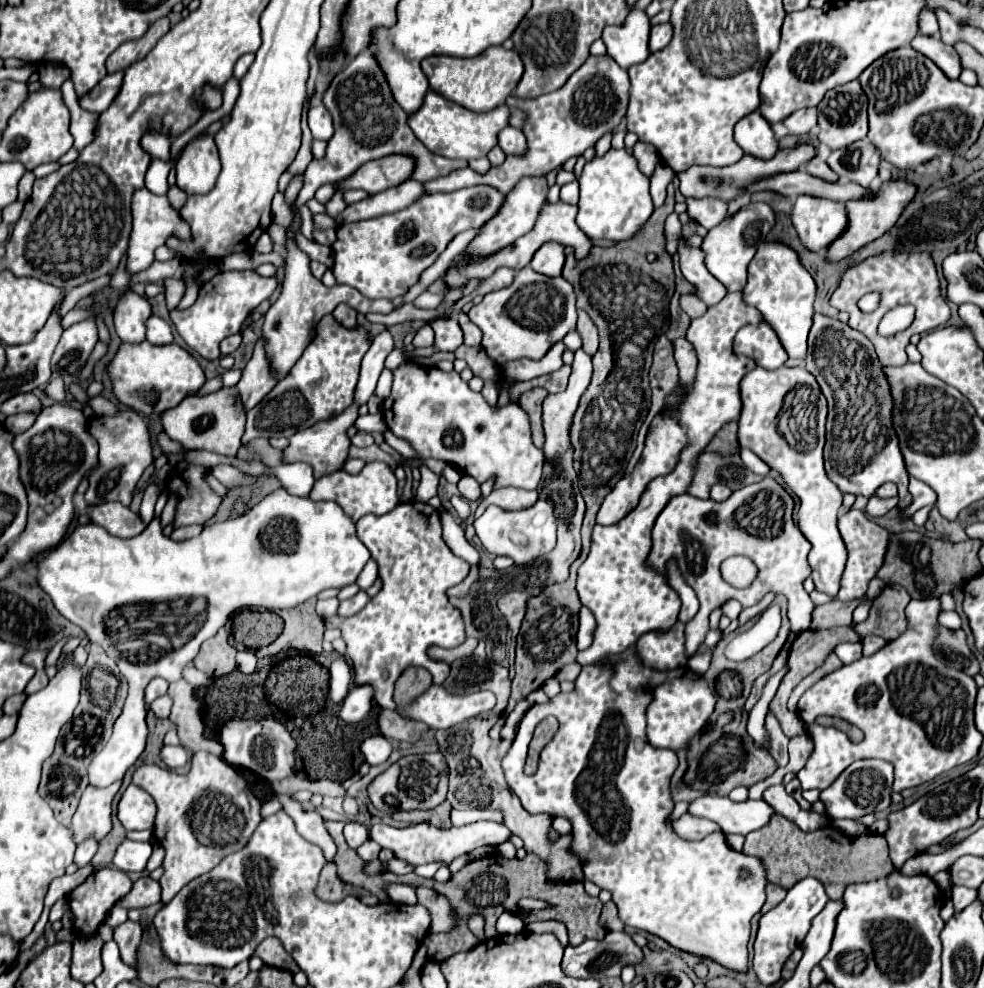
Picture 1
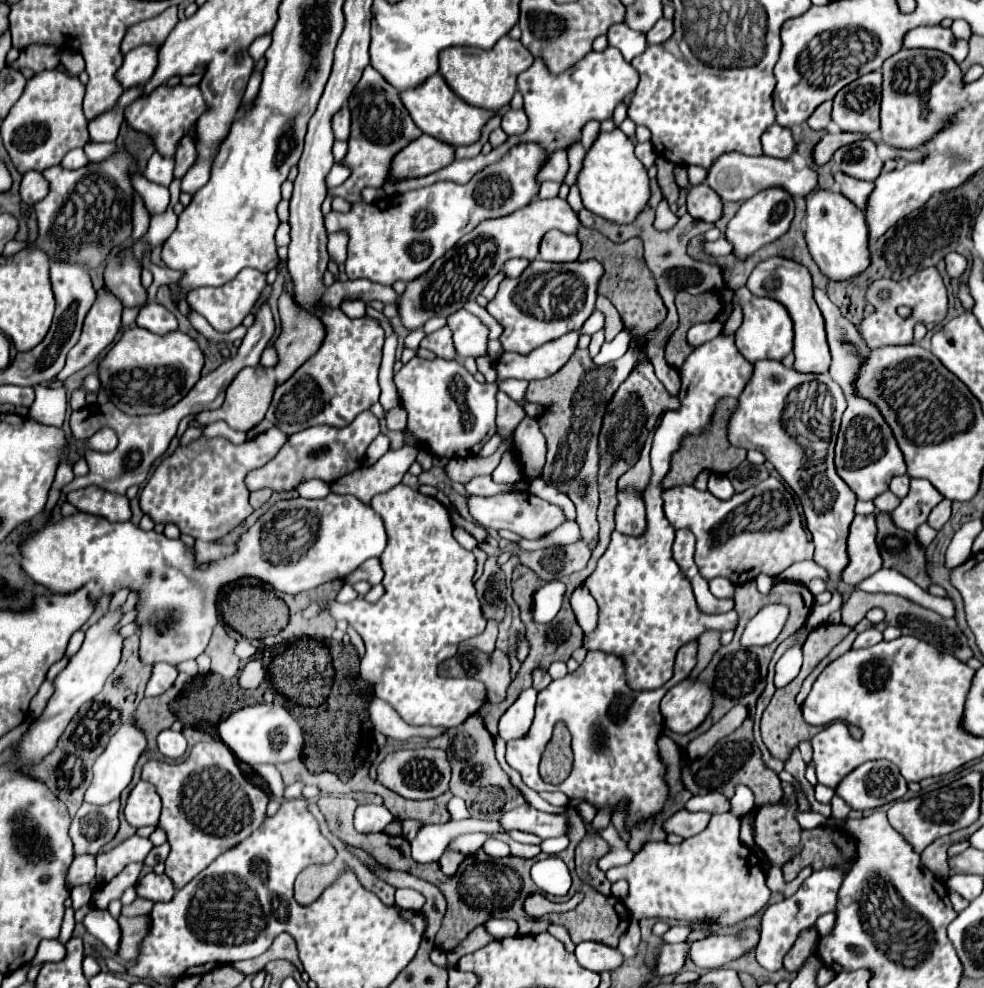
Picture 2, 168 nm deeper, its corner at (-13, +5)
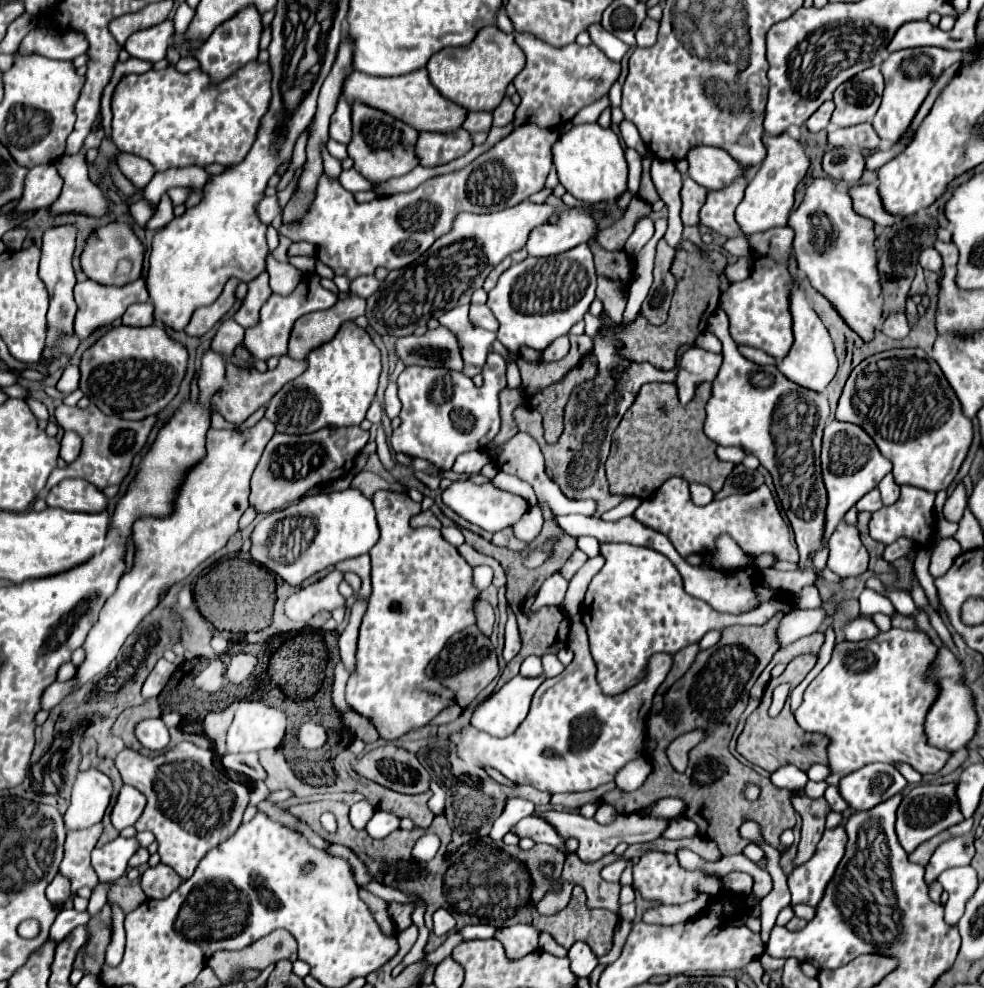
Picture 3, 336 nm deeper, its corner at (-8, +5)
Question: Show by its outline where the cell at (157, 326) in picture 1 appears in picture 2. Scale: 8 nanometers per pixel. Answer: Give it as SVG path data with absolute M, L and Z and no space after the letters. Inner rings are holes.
M151 302L151 304L143 306L143 310L139 310L137 324L141 328L147 328L147 330L159 334L159 336L175 332L179 328L177 318L165 306L161 306L157 302Z

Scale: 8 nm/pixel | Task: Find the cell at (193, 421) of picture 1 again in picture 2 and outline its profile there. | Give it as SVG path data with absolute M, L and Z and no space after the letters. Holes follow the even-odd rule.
M263 366L245 368L245 370L241 370L241 372L235 376L235 380L229 384L223 406L217 408L217 410L207 410L207 412L203 410L203 412L199 412L199 414L195 416L195 420L199 422L199 426L209 426L209 424L213 424L213 422L225 420L233 430L249 432L251 428L255 428L255 426L263 420L275 388L277 388L277 384L275 384L275 372L273 372L273 368L263 368Z

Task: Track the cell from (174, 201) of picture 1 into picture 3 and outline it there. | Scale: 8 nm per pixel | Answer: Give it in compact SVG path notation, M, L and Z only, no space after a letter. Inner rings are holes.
M164 194L162 200L160 200L160 204L158 204L158 208L156 208L156 212L154 212L154 216L148 220L146 228L150 228L150 230L160 230L160 228L164 228L172 218L174 218L174 214L172 214L172 202L170 202L168 194Z

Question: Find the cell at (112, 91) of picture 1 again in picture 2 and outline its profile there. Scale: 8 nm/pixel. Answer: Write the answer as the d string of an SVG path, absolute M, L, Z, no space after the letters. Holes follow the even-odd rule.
M139 46L125 54L123 66L115 74L115 80L123 86L123 90L143 86L151 78L155 72L155 52L155 46Z

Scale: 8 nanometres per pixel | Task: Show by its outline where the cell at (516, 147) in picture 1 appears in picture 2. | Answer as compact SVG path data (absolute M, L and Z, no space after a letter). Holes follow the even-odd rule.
M509 110L507 114L503 114L501 128L505 130L505 134L509 134L509 136L523 134L527 130L527 126L529 126L529 120L523 110Z

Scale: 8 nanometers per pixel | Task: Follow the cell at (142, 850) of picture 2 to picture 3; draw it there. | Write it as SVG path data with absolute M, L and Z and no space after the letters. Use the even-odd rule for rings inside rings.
M114 838L112 842L104 844L102 848L92 850L92 868L96 870L98 878L108 882L116 880L122 874L126 874L130 856L138 850L136 838Z

